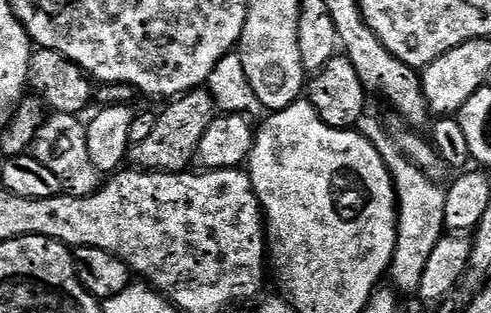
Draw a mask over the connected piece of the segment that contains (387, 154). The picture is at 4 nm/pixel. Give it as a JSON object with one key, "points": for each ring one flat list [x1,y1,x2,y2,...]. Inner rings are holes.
{"points":[[364,114,358,119,356,128,364,138,376,146,381,154,386,168,393,178,395,192,398,198,398,232,397,246,393,254,393,262,388,273,389,280,404,294,415,295,420,286,421,275,424,272,425,263,432,254,436,242,445,233,444,222,444,198,445,189,438,186,429,173,420,170,400,149,398,141,393,135,386,133,386,128,371,114]]}

